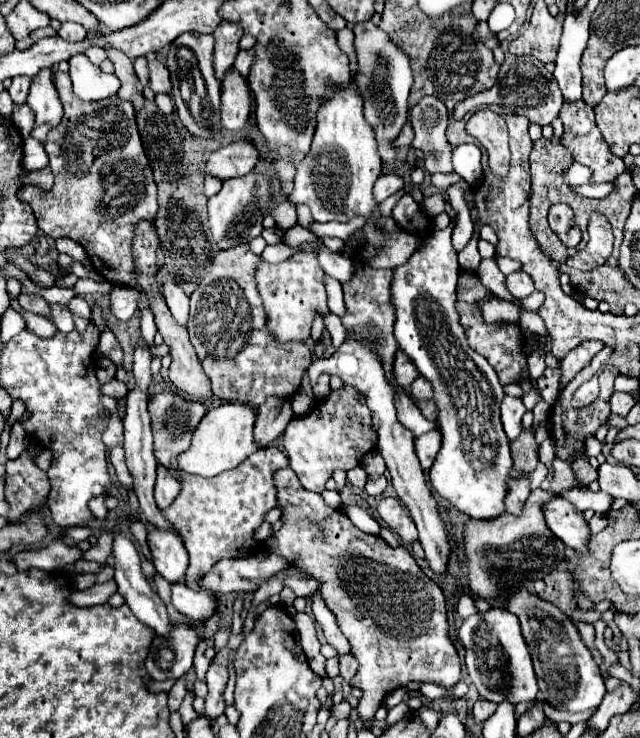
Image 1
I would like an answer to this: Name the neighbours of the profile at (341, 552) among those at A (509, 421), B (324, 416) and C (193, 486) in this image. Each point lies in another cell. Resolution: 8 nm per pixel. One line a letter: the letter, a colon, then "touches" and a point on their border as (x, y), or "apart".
A: apart
B: touches (301, 483)
C: touches (275, 482)

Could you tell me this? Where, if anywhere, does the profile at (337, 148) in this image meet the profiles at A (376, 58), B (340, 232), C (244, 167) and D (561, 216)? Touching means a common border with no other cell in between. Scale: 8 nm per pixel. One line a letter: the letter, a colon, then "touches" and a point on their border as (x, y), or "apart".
A: touches (367, 120)
B: touches (339, 221)
C: apart
D: apart

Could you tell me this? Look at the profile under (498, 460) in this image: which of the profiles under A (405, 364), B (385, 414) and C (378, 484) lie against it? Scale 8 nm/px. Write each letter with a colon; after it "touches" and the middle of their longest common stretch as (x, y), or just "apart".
A: touches (411, 360)
B: touches (429, 483)
C: apart

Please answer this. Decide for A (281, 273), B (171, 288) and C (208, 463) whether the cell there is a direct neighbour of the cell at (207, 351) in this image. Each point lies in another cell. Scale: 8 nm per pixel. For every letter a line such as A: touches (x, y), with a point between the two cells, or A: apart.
A: touches (267, 314)
B: touches (188, 311)
C: touches (242, 403)

